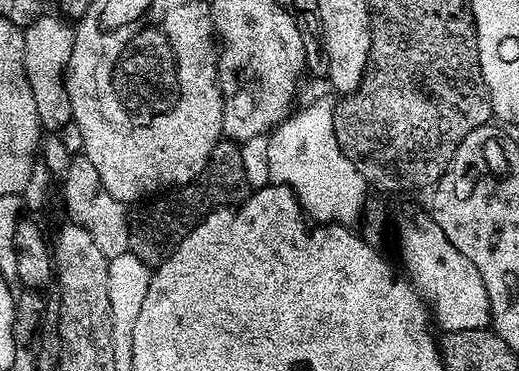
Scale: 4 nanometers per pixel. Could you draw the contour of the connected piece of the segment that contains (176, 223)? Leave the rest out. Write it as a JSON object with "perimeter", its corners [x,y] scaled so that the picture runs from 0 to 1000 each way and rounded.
{"perimeter":[[[420,377],[407,404],[399,447],[368,493],[320,512],[293,536],[281,534],[247,574],[249,679],[260,685],[268,706],[289,717],[312,712],[341,671],[345,652],[353,652],[353,642],[360,642],[372,612],[410,563],[455,555],[476,536],[484,509],[468,458],[462,399],[455,377]]]}

